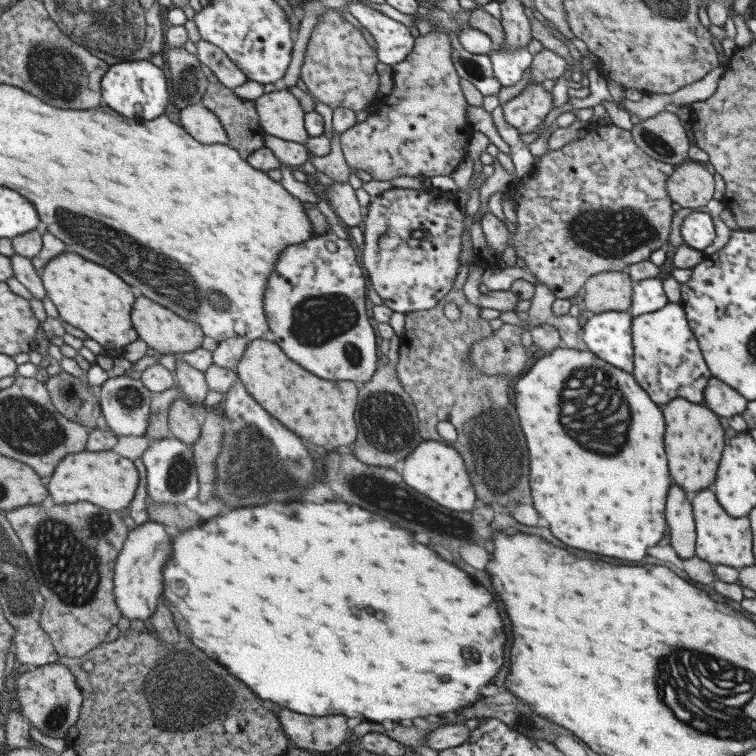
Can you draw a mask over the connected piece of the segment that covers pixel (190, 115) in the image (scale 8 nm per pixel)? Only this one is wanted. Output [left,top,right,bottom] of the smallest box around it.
[179,103,228,145]

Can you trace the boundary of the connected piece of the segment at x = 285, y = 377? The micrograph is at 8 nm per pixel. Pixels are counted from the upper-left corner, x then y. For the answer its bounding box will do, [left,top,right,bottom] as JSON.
[234,339,358,450]

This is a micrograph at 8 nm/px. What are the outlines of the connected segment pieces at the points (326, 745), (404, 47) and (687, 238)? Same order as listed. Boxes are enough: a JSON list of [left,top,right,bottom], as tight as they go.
[[277,709,346,754],[346,1,414,66],[680,212,715,251]]

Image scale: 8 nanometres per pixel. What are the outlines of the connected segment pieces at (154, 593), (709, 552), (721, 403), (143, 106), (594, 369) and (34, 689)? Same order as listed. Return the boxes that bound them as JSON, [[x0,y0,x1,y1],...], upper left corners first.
[[113,521,171,620],[691,488,754,569],[701,377,747,419],[101,60,169,120],[513,347,671,562],[15,663,84,738]]

